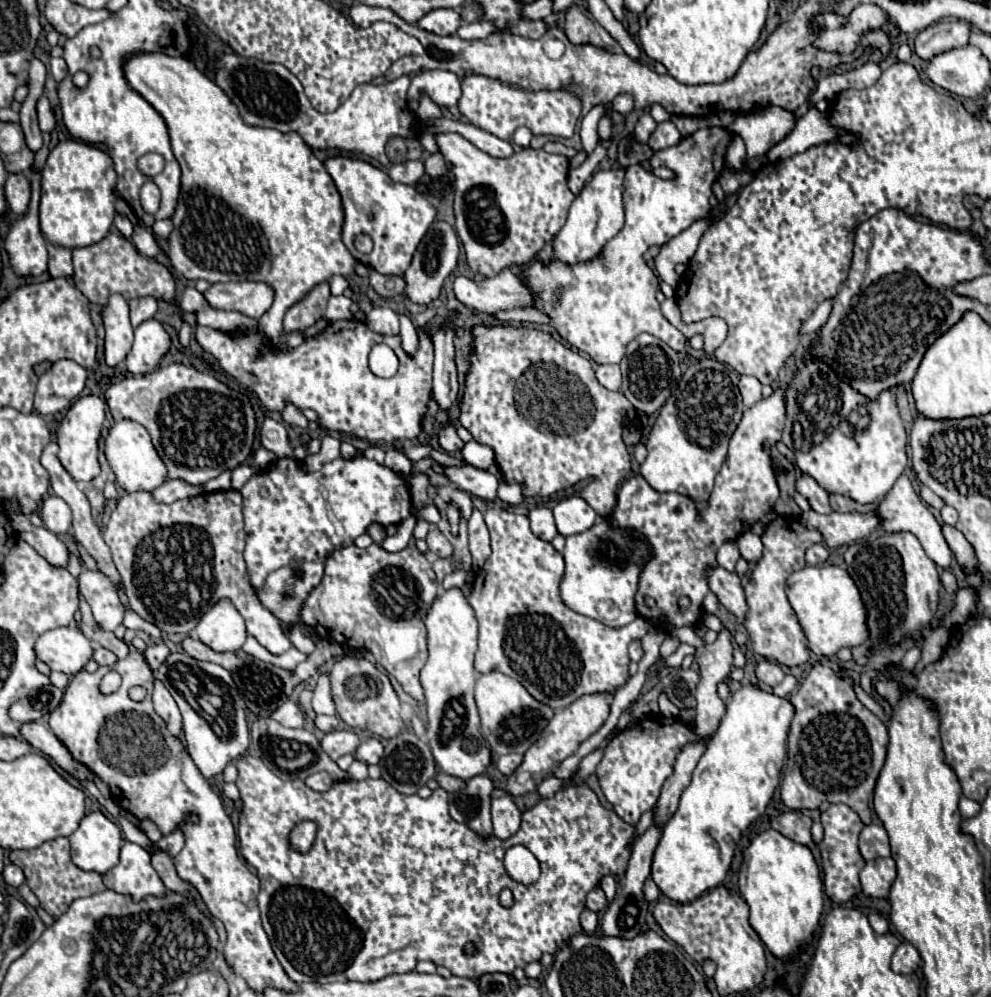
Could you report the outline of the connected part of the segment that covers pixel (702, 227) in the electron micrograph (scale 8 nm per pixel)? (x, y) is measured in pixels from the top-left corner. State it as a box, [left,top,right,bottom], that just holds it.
[655,201,727,289]

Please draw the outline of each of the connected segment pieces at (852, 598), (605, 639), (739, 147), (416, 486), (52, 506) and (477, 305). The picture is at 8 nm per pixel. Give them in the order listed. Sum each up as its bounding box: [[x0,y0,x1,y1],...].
[[787,565,869,657],[469,509,657,711],[725,135,745,169],[407,475,427,507],[41,495,71,535],[453,269,533,315]]

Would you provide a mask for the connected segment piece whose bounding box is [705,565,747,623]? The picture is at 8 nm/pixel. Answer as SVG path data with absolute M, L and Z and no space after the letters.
M721 565L707 567L705 571L707 571L709 589L717 595L719 603L743 623L743 617L747 613L747 603L745 603L743 587L741 587L737 573L731 573L723 569Z

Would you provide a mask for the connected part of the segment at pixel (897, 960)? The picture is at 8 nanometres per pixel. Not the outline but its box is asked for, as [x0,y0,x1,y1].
[891,943,921,973]

